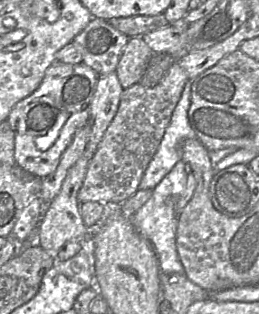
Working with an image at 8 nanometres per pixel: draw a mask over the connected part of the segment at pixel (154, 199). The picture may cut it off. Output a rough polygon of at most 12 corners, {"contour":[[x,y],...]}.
{"contour":[[182,161],[131,217],[160,271],[185,275],[176,203],[191,169]]}

